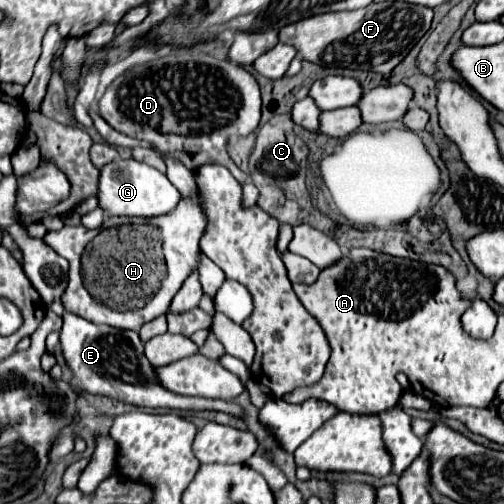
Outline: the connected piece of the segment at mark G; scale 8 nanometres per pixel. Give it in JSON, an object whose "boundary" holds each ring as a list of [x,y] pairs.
{"boundary":[[[115,159],[101,169],[99,175],[99,207],[107,215],[115,217],[159,217],[163,213],[171,213],[179,203],[179,191],[171,185],[171,181],[159,173],[157,169],[139,163],[135,159]]]}

